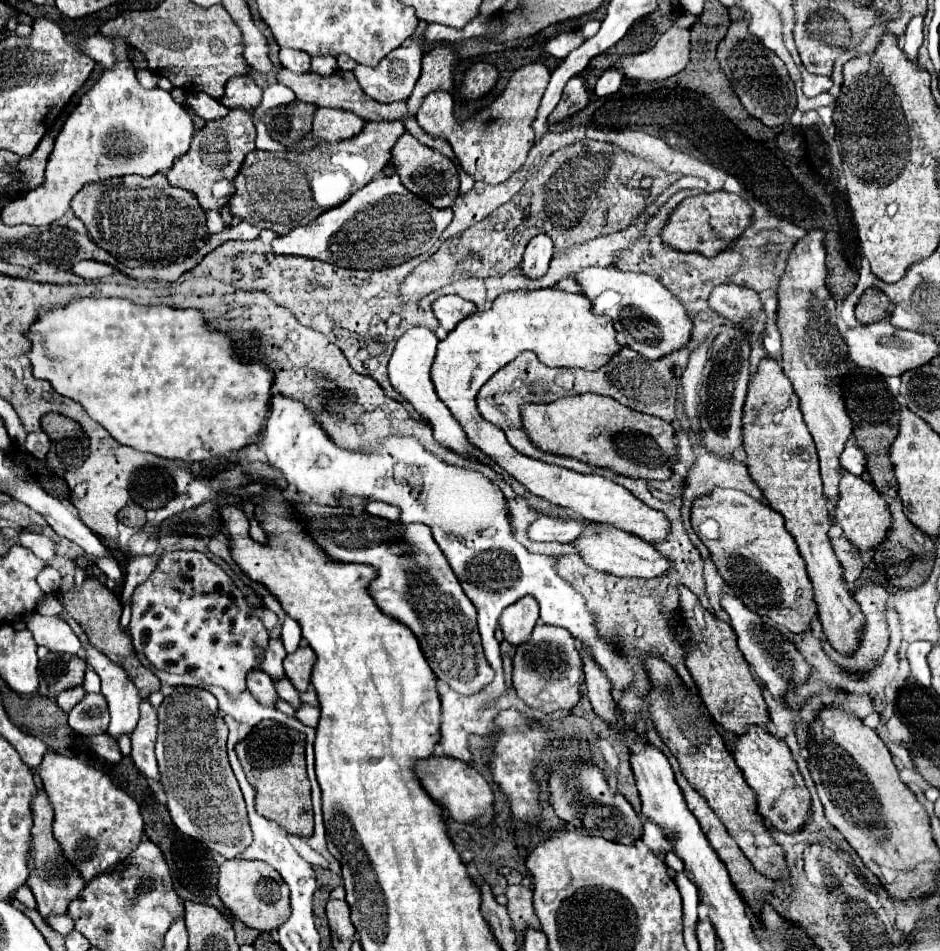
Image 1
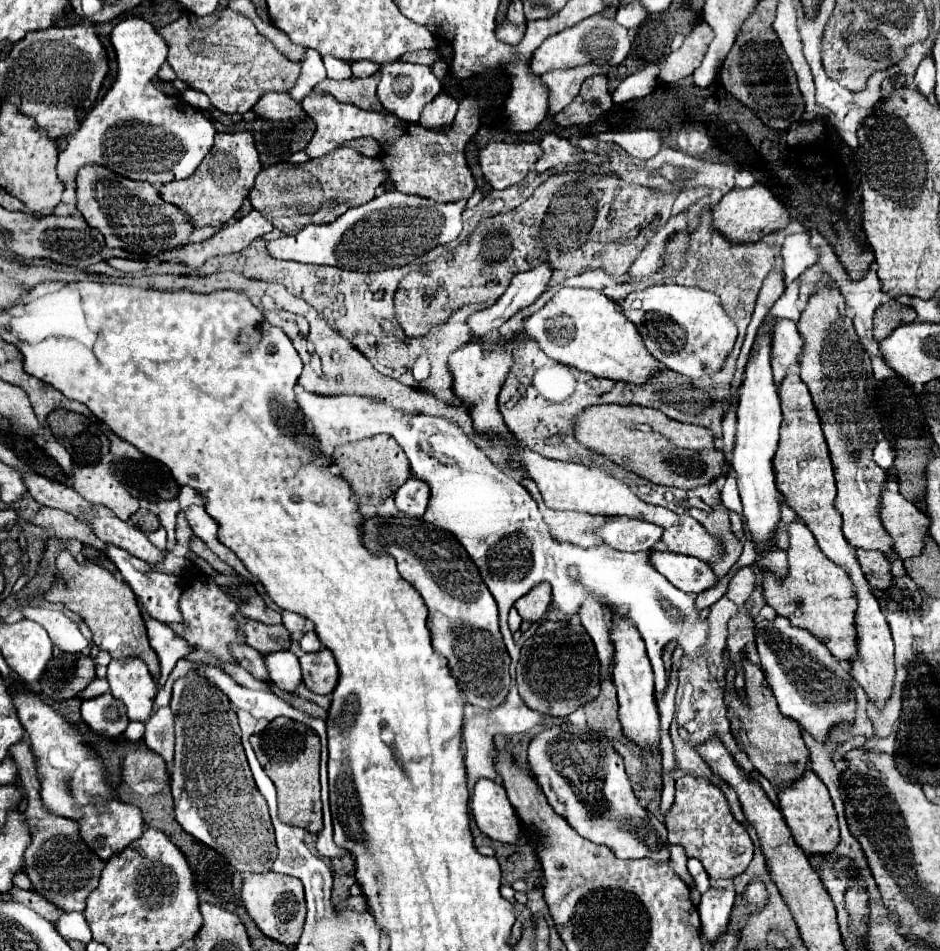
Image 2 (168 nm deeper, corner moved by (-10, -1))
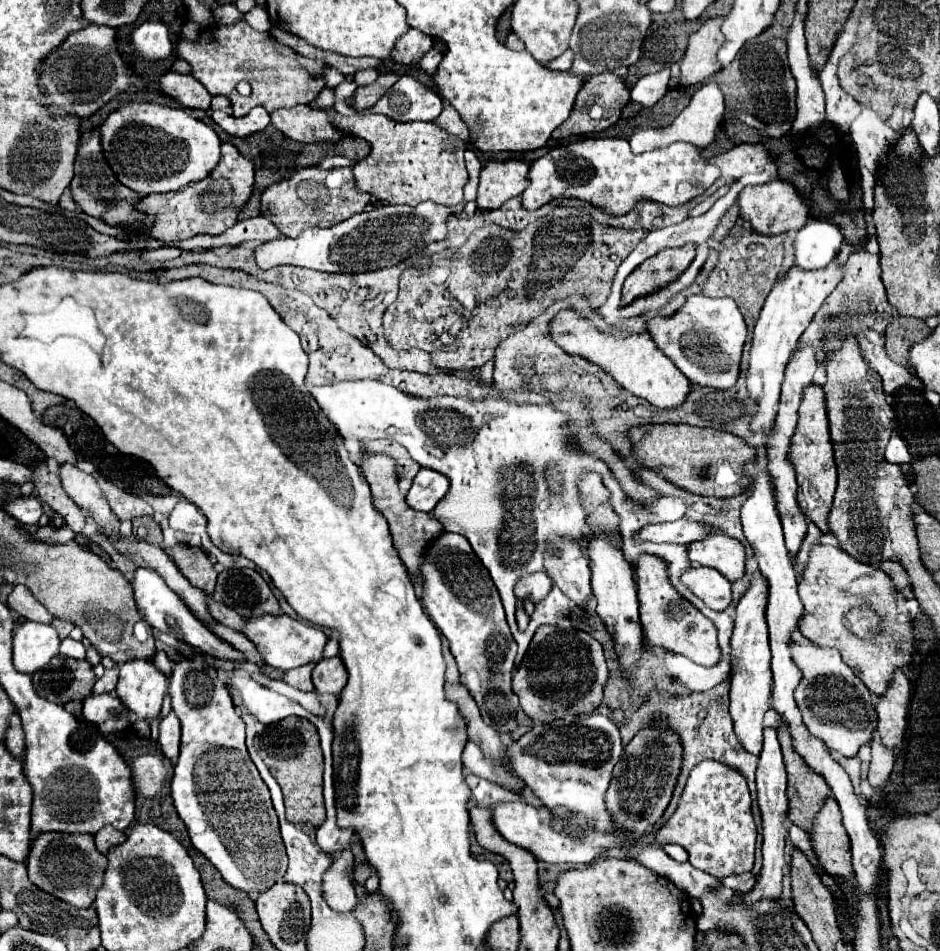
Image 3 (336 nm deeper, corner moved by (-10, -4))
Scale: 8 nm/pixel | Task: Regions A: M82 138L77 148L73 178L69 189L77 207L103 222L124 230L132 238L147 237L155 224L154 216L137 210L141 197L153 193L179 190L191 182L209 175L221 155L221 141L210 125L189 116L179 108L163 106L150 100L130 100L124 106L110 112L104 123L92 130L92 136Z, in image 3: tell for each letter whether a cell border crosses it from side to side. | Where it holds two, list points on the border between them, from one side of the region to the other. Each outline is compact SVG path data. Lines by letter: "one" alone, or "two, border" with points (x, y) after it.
A: two, border (96, 129), (102, 155), (110, 169), (124, 185), (132, 189), (140, 197)

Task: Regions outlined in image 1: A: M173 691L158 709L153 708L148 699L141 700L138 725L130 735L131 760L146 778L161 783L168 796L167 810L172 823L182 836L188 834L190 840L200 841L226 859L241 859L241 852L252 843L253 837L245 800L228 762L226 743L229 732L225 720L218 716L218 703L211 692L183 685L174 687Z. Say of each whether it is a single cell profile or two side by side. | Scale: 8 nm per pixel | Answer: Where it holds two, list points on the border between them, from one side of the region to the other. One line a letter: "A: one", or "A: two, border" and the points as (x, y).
A: two, border (157, 709), (158, 725), (156, 728), (154, 754), (159, 780)

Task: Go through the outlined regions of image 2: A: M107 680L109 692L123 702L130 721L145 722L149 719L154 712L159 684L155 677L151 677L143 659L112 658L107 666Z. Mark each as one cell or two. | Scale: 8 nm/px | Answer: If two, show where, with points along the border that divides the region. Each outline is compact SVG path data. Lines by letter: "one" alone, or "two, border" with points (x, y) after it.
A: one

